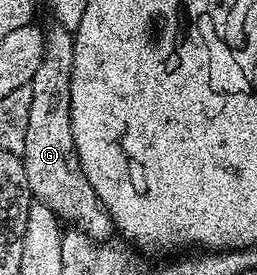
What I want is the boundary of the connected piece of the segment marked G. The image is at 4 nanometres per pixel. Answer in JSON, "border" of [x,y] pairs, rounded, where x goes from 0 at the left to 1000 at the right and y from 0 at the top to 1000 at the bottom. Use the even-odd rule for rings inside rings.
{"border":[[[210,87],[198,109],[175,113],[175,127],[171,218],[156,218],[156,247],[140,247],[140,276],[113,309],[125,320],[125,393],[109,393],[109,495],[93,495],[93,538],[78,564],[93,625],[109,640],[109,684],[128,731],[171,738],[245,811],[327,844],[366,884],[393,887],[447,847],[447,833],[428,775],[405,756],[389,713],[374,713],[358,669],[342,669],[342,640],[327,640],[296,553],[296,524],[280,509],[272,367],[280,364],[288,127],[237,87]]]}

